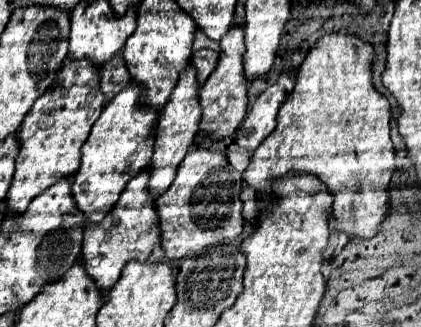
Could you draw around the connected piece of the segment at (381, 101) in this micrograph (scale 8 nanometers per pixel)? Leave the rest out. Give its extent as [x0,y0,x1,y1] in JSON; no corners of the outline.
[244,33,396,239]

